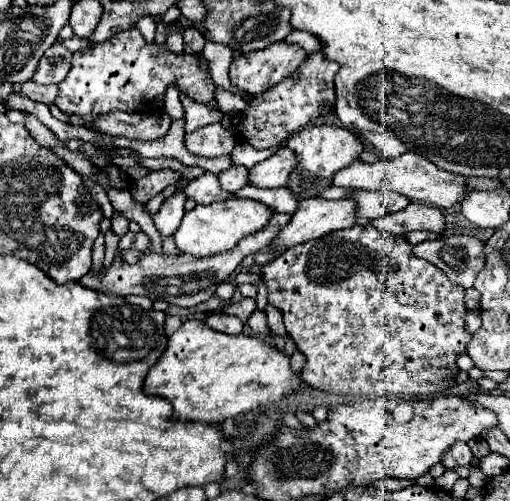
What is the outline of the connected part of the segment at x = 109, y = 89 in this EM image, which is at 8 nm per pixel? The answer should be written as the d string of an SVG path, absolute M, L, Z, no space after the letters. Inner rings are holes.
M137 27L117 33L113 41L81 49L73 53L71 69L59 83L55 105L63 113L79 115L84 121L92 121L97 115L105 115L111 109L123 109L137 113L155 107L155 101L165 95L167 87L177 87L179 93L191 97L197 103L217 109L213 77L209 63L203 55L173 53L167 43L147 43Z

